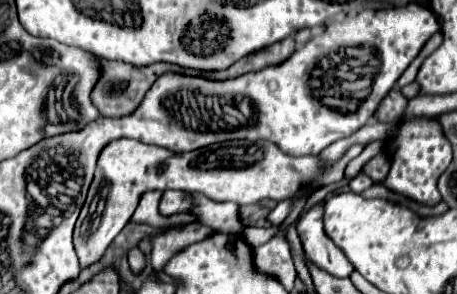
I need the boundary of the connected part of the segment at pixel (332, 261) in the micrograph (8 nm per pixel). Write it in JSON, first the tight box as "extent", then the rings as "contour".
{"extent":[299,201,353,277],"contour":[[[324,201],[319,202],[303,215],[299,221],[299,237],[303,243],[303,251],[311,263],[319,269],[335,275],[335,277],[349,277],[353,265],[347,261],[343,251],[325,235],[323,225]]]}

